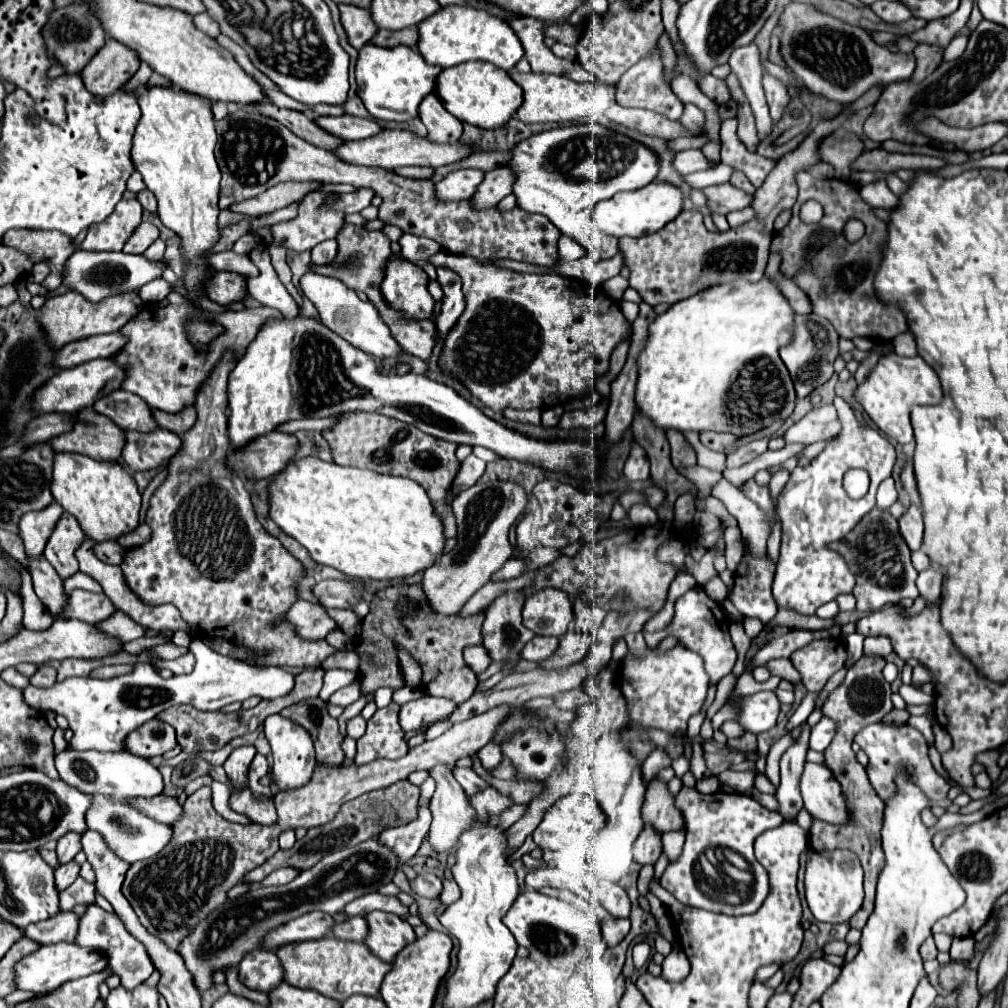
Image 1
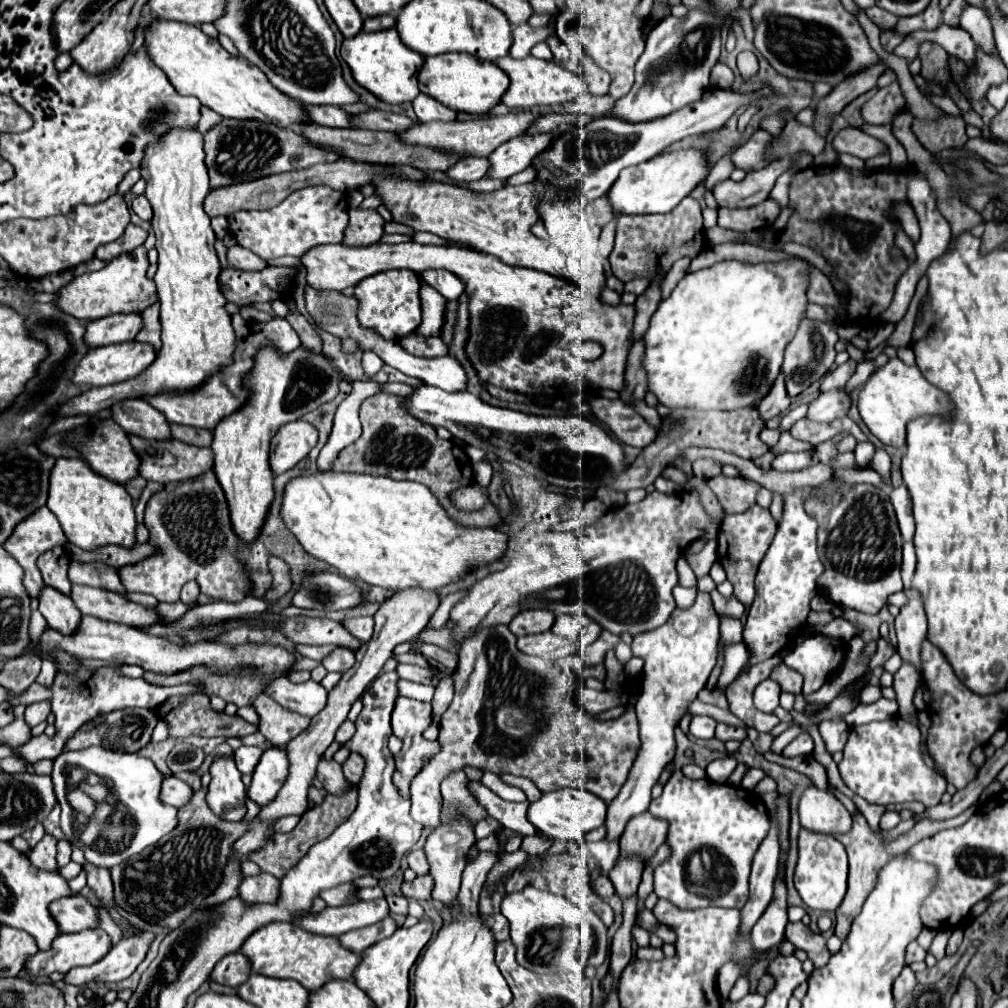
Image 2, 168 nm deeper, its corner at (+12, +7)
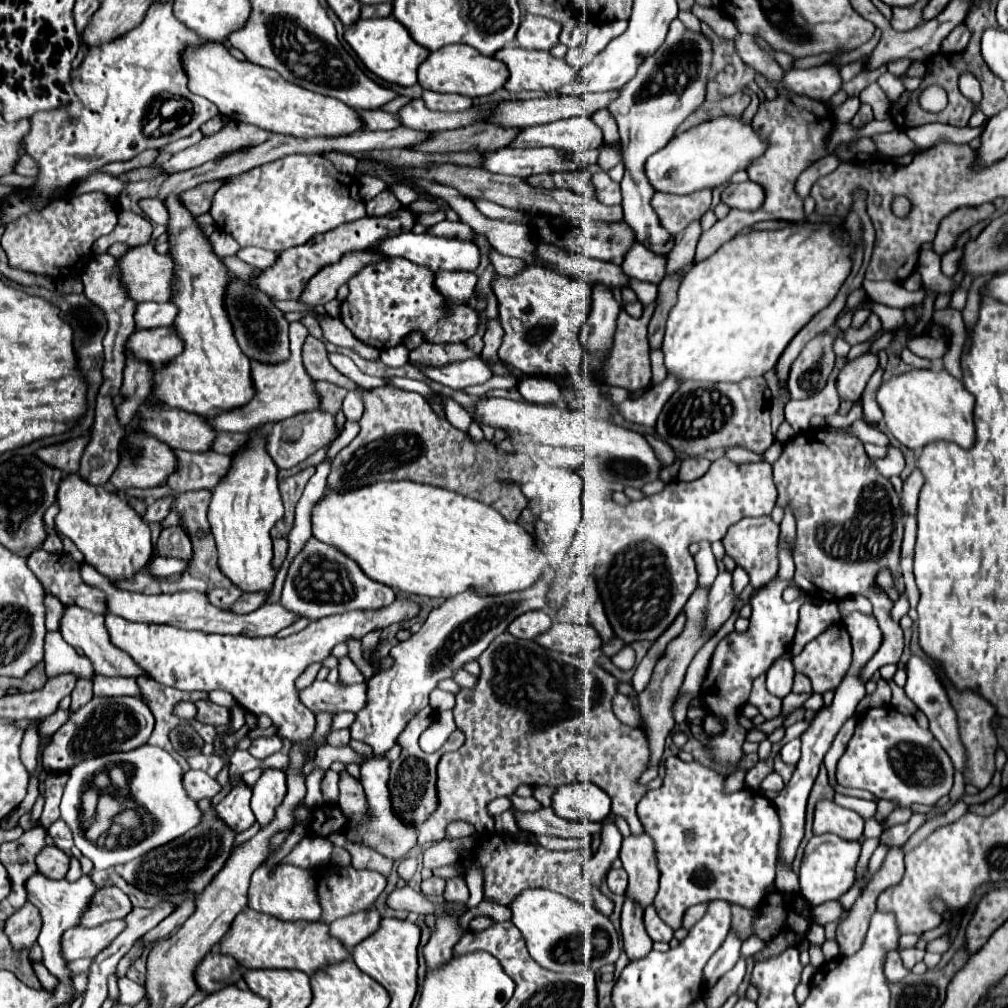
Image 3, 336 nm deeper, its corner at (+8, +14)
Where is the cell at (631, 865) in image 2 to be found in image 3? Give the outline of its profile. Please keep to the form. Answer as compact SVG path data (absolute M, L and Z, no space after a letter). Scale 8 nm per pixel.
M630 896L624 898L622 906L622 940L630 960L640 960L652 950L652 940L644 928L644 910Z

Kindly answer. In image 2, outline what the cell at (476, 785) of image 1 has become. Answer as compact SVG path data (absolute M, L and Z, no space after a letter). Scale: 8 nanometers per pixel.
M470 783L472 793L476 793L476 799L480 801L480 805L484 805L490 813L490 817L494 817L502 827L508 827L516 833L520 833L522 837L526 835L540 835L536 831L536 827L528 821L528 807L530 803L510 803L500 799L496 793L492 793L488 787L484 787L482 783Z

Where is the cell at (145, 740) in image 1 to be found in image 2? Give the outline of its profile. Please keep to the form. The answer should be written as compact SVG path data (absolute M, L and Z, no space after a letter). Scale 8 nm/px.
M134 707L134 709L118 709L118 711L110 711L110 713L100 713L94 719L90 719L88 723L84 723L84 727L80 727L80 731L76 731L76 735L72 735L66 741L64 751L80 751L80 749L88 749L92 745L98 745L98 747L112 749L112 751L136 753L144 745L150 743L156 723L158 723L158 717L150 709L136 709Z

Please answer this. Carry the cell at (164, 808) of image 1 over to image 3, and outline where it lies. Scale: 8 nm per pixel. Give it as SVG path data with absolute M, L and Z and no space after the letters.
M188 770L184 774L184 788L188 790L188 796L194 800L214 798L220 792L220 784L202 770Z

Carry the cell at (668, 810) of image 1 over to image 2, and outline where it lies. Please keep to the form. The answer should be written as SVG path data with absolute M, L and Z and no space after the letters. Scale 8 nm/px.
M640 813L628 821L624 835L620 837L620 857L640 857L644 865L652 859L656 849L664 843L668 823L652 817L650 813Z

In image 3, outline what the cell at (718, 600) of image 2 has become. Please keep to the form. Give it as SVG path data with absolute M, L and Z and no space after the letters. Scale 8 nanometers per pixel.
M736 568L736 570L734 570L734 574L732 574L732 578L734 578L734 582L732 582L734 594L736 594L736 596L740 596L740 594L742 594L742 590L746 588L746 584L748 584L748 576L746 576L746 572L744 572L742 568Z

